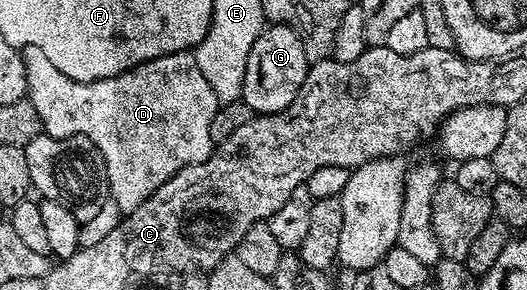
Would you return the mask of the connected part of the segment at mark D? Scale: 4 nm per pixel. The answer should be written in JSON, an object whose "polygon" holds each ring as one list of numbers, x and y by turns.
{"polygon":[[27,47,21,50,21,55,28,71,28,99,40,115,42,132,53,137,86,137,96,143,100,155,104,155,109,200,123,214,140,207,144,199,151,197,184,167,204,163,216,148,212,139,212,119,220,102,208,79,204,79,204,71,200,71,193,52,157,57,140,63,135,69,99,81,68,79,68,75,52,67,40,47]]}

